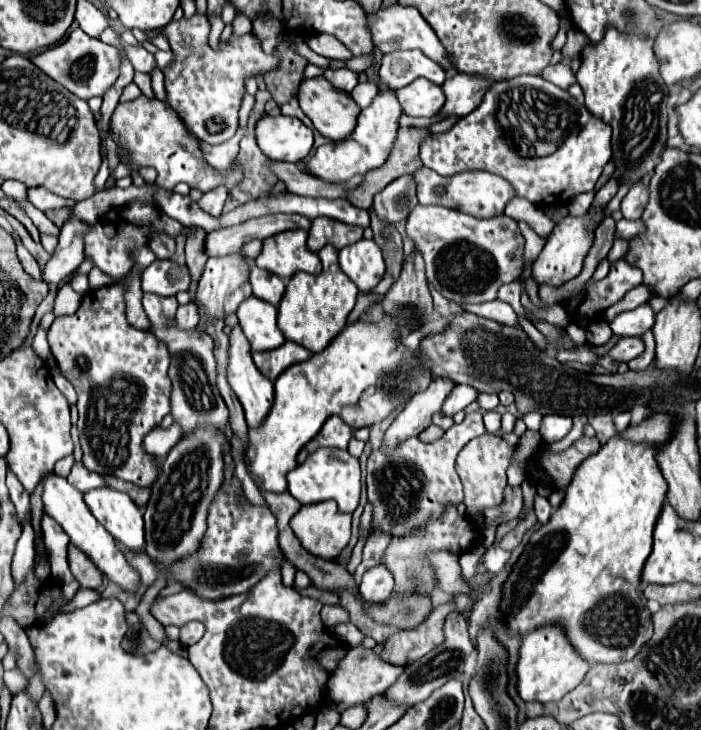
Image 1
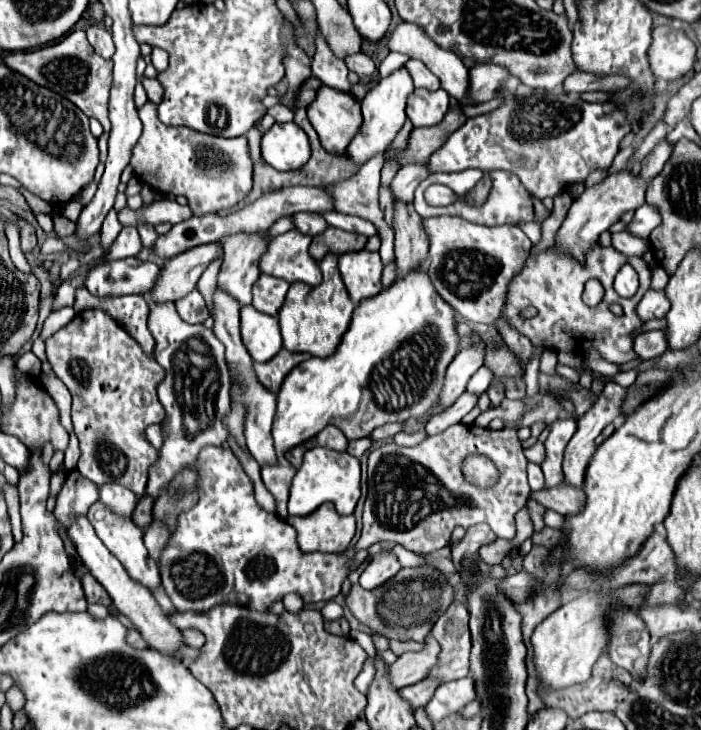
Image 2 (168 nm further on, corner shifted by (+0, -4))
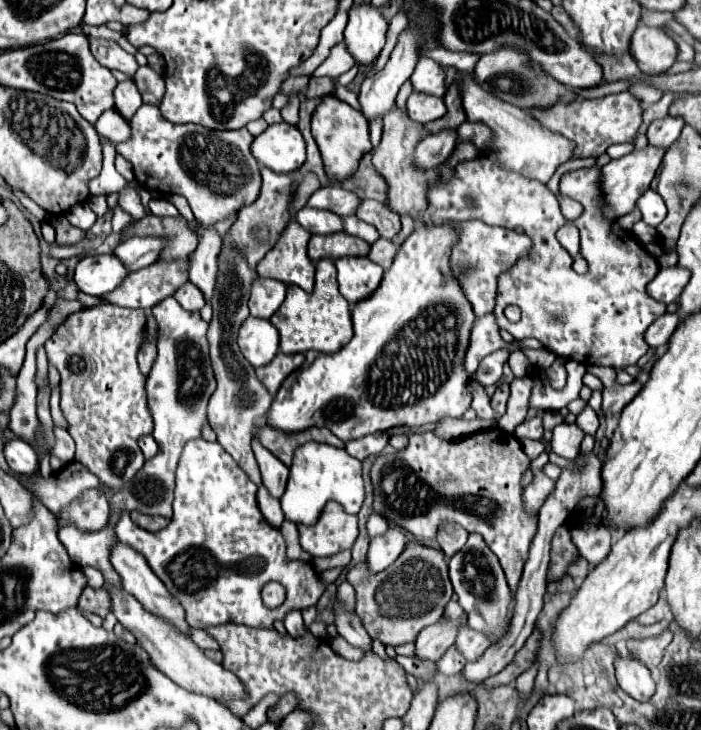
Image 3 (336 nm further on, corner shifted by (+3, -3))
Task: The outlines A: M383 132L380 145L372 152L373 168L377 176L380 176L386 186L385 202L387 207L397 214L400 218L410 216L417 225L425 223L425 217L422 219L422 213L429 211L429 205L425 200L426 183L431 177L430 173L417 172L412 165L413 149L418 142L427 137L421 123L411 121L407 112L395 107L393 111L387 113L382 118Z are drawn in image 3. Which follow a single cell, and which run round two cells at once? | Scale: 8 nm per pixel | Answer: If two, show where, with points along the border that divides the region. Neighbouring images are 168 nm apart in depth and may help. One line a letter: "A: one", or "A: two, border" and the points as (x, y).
A: one

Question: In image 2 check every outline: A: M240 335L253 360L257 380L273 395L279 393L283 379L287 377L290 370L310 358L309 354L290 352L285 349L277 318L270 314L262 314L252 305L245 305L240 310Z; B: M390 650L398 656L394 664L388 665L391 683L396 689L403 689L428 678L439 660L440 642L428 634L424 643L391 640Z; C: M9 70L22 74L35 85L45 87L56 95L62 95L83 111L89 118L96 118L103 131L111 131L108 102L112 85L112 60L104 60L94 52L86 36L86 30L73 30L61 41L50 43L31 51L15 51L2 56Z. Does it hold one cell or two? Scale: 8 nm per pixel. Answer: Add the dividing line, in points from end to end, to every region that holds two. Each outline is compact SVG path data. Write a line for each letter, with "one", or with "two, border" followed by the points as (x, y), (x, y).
A: two, border (283, 347), (267, 361), (254, 363)
B: two, border (424, 643), (420, 649), (407, 651), (398, 657)
C: one

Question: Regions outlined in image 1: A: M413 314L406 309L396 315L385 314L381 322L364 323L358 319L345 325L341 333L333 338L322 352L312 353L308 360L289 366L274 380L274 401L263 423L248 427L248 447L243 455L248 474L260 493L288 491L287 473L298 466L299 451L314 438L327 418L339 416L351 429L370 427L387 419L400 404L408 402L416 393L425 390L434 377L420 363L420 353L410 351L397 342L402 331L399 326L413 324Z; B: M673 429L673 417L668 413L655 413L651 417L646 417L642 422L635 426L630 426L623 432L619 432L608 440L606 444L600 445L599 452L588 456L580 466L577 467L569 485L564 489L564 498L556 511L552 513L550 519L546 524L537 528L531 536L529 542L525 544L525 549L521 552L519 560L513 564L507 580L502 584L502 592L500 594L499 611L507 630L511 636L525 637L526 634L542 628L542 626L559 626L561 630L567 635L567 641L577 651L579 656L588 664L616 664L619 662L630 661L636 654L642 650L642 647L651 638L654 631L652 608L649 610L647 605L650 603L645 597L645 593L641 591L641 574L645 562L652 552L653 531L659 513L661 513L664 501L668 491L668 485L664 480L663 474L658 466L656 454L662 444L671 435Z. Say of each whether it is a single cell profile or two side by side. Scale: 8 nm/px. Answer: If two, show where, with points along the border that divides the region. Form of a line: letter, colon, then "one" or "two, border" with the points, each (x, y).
A: one
B: one

